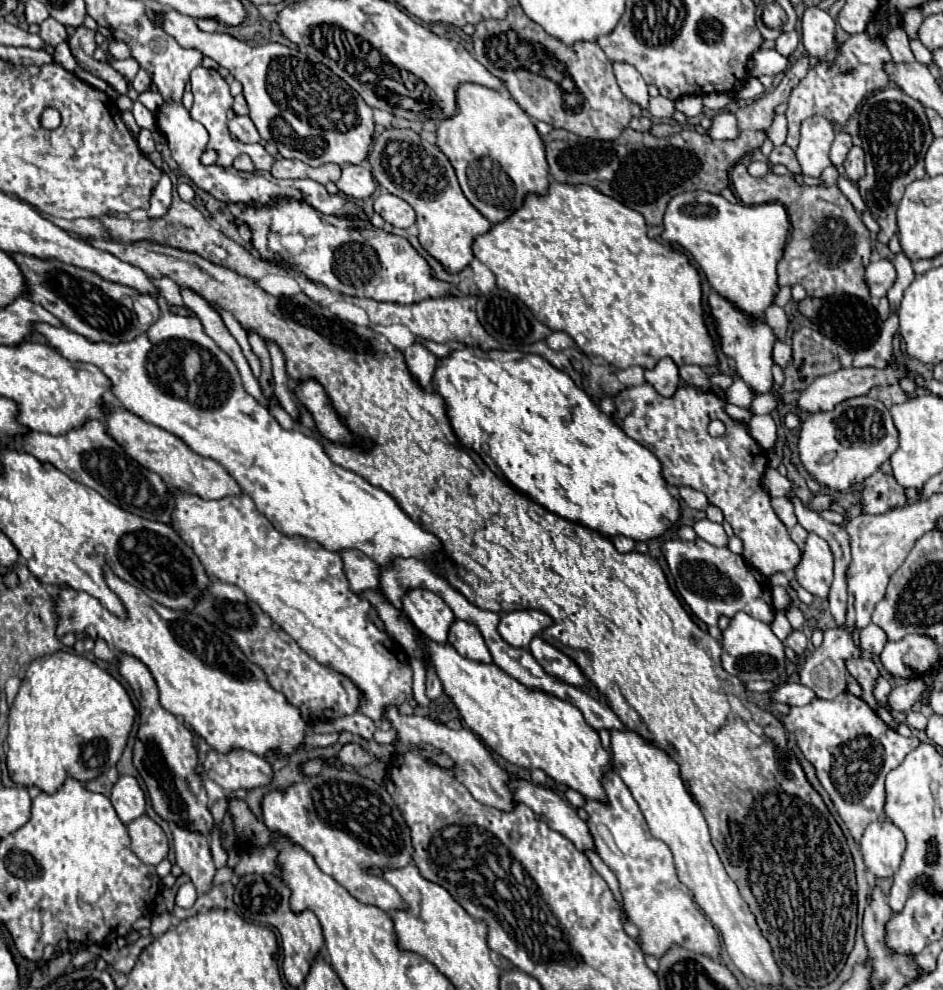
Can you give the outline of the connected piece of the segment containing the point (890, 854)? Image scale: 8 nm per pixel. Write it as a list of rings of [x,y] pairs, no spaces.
[[[875,820],[863,832],[861,852],[873,876],[893,876],[905,852],[905,836],[891,820]]]

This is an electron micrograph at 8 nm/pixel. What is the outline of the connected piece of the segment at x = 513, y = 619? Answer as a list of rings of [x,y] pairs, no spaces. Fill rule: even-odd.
[[[515,610],[501,616],[497,630],[509,646],[527,648],[531,638],[535,638],[549,624],[551,618],[539,610]]]

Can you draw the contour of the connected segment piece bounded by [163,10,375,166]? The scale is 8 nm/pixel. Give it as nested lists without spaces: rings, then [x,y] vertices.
[[[165,10],[163,30],[173,36],[183,48],[195,48],[203,56],[213,58],[223,68],[227,68],[235,80],[243,84],[243,96],[249,104],[249,118],[253,120],[259,136],[265,142],[271,142],[279,148],[279,154],[283,158],[301,160],[309,166],[323,166],[323,164],[361,164],[367,154],[373,140],[373,116],[371,108],[365,104],[365,100],[339,76],[335,76],[327,66],[319,62],[309,62],[303,52],[297,48],[289,48],[285,44],[263,44],[263,46],[247,46],[245,42],[219,32],[203,32],[197,28],[195,20],[191,16],[179,14],[177,10]]]

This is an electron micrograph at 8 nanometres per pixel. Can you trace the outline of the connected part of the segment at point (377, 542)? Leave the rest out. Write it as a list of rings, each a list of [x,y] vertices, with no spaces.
[[[171,278],[154,280],[154,284],[159,288],[159,320],[147,330],[147,334],[141,334],[129,342],[91,342],[65,326],[51,326],[45,322],[35,322],[33,330],[39,332],[59,354],[63,354],[63,358],[97,366],[109,378],[111,392],[115,398],[119,398],[123,408],[137,414],[145,422],[161,426],[163,430],[179,436],[197,454],[223,464],[225,470],[241,486],[241,490],[253,498],[257,510],[275,526],[275,530],[283,534],[301,534],[307,540],[315,540],[333,552],[341,548],[357,548],[379,566],[389,566],[397,556],[427,560],[429,556],[439,554],[439,540],[415,524],[385,490],[371,486],[359,474],[333,464],[317,438],[305,436],[297,428],[281,428],[269,410],[245,392],[237,366],[205,334],[203,324],[195,312],[181,316],[171,310],[173,306],[187,308],[179,286]]]

